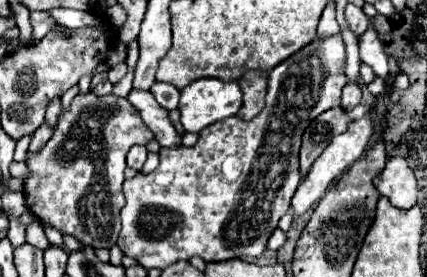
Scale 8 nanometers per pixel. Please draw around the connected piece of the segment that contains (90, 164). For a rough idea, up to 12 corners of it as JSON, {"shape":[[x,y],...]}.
{"shape":[[79,93],[23,195],[51,229],[111,249],[125,157],[153,133],[133,105]]}

